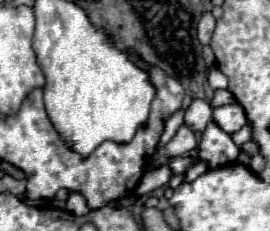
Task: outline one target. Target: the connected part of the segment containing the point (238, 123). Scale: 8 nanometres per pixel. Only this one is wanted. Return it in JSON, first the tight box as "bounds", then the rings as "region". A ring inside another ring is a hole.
{"bounds":[213,104,245,134],"region":[[[225,104],[213,110],[213,120],[227,132],[233,134],[245,126],[245,112],[239,104]]]}

